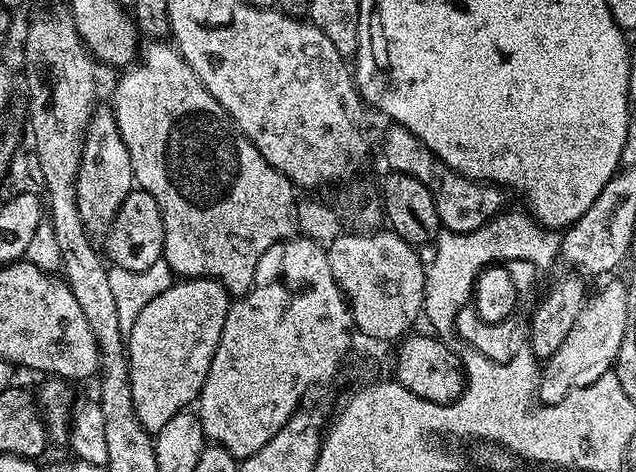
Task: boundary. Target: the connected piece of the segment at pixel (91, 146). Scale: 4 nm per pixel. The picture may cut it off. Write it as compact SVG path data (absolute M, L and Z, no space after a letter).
M96 110L91 113L91 121L83 134L83 157L77 174L77 210L81 214L81 222L92 237L102 237L111 228L111 223L117 218L125 198L136 187L133 166L129 158L129 150L121 138L121 130L117 130L115 114L110 110Z

